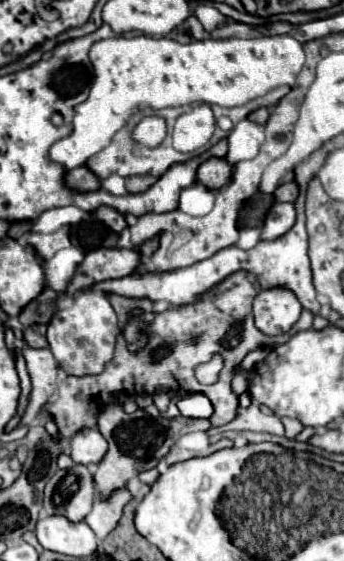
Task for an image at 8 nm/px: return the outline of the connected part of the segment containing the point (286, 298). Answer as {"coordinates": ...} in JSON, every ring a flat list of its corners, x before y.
{"coordinates":[[262,290,254,298,254,320,260,332,278,336,288,332,300,318,302,306,288,290]]}

